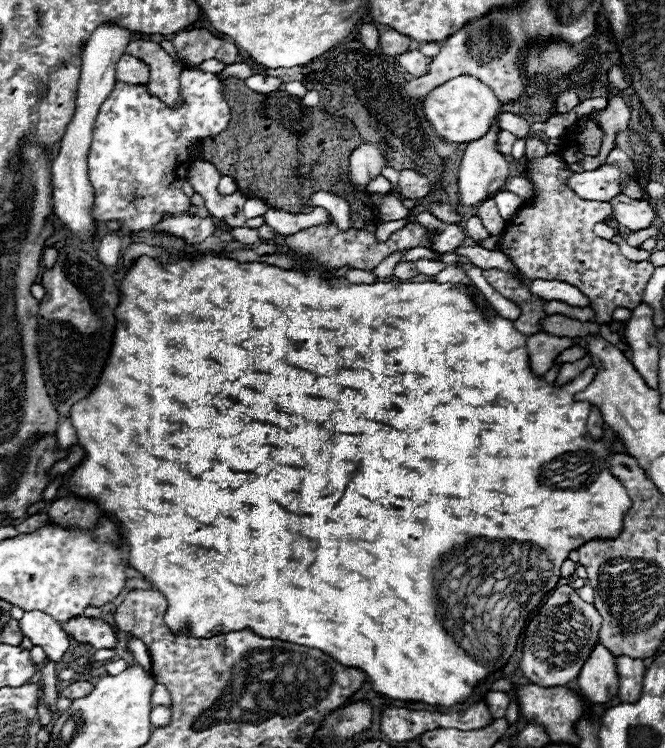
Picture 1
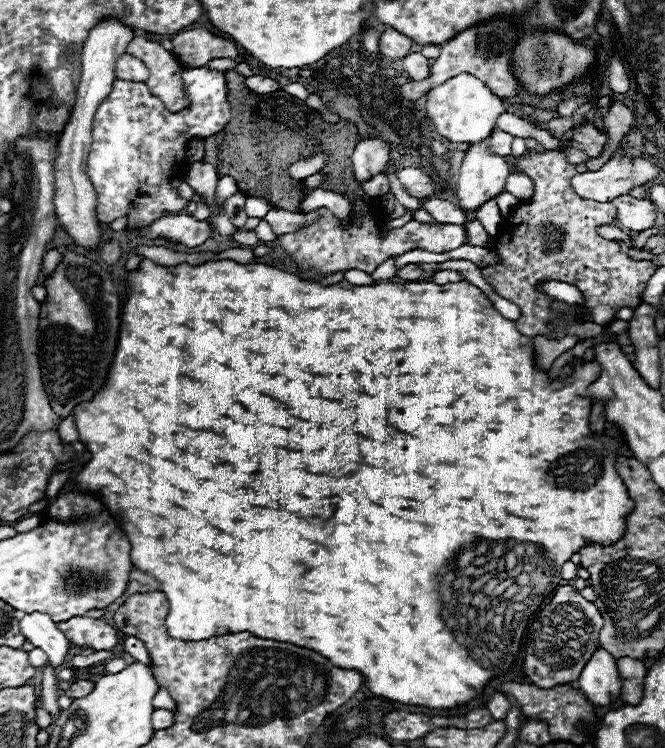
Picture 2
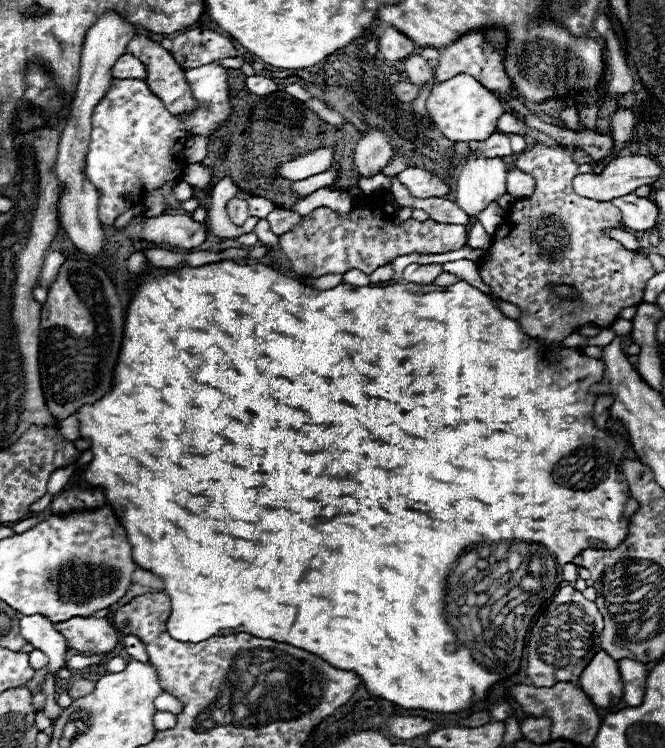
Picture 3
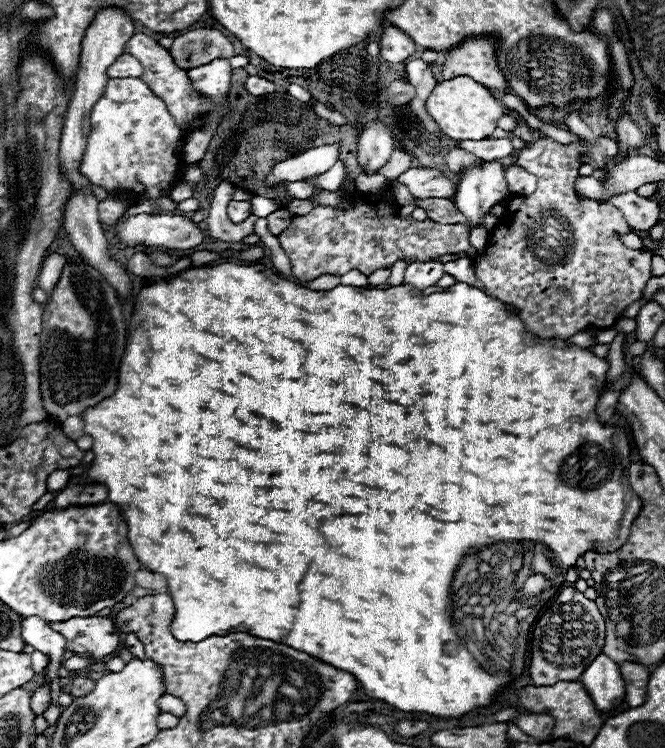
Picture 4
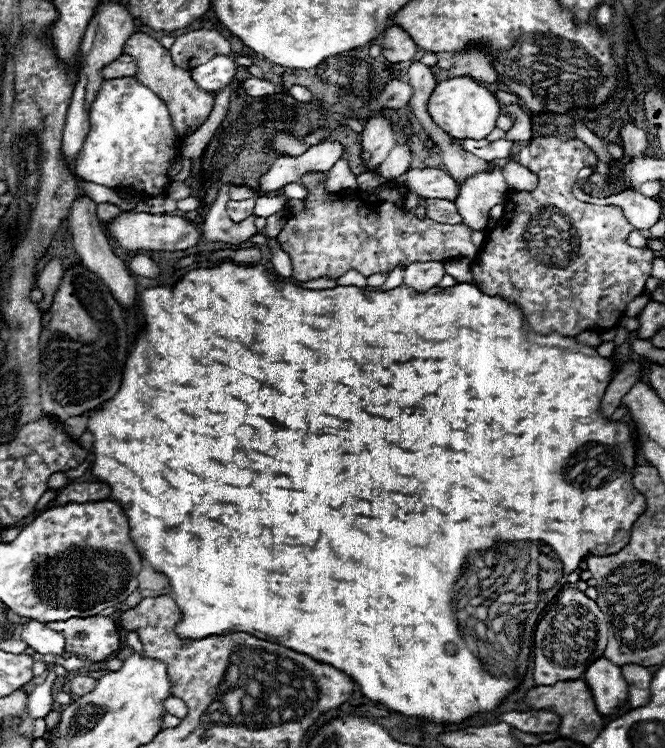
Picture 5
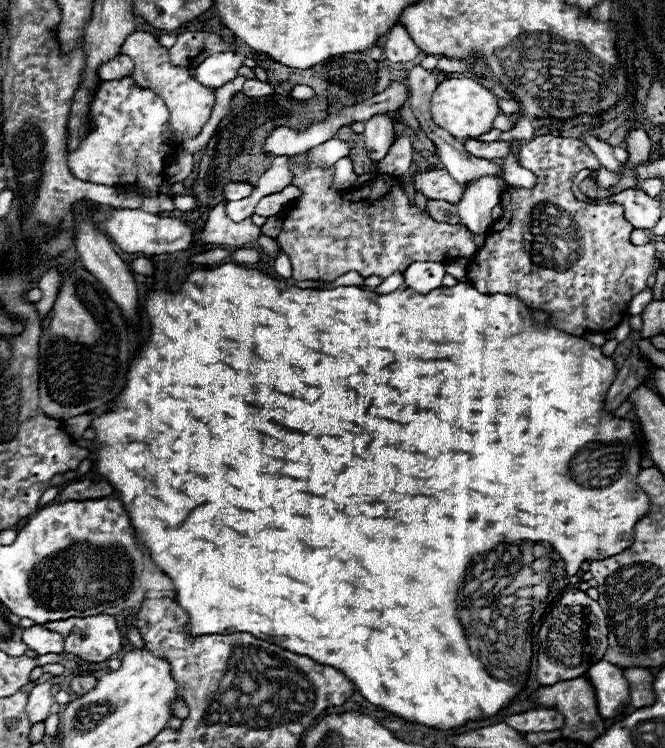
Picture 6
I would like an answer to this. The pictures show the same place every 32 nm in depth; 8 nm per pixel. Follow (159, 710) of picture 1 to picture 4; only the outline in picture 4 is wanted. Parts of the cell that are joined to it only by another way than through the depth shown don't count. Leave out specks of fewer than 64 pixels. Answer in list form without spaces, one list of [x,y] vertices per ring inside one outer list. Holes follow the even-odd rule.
[[[162,712],[162,714],[158,714],[158,716],[156,716],[156,726],[158,726],[160,730],[174,728],[176,724],[178,724],[178,718],[176,718],[174,714],[170,714],[170,712]]]

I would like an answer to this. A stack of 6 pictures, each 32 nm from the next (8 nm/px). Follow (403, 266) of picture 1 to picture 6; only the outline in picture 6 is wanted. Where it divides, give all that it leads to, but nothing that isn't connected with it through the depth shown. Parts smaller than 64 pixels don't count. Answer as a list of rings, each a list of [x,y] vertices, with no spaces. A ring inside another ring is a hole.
[[[414,262],[404,272],[404,284],[420,294],[426,294],[442,284],[446,270],[442,262]]]

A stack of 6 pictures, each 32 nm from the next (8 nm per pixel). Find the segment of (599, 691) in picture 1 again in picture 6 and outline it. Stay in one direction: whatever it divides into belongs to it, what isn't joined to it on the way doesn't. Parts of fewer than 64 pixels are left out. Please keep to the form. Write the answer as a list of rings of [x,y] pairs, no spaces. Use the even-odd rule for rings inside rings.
[[[606,660],[596,662],[584,674],[594,688],[596,706],[602,718],[614,718],[622,714],[622,708],[630,700],[630,688],[622,674],[622,668]]]

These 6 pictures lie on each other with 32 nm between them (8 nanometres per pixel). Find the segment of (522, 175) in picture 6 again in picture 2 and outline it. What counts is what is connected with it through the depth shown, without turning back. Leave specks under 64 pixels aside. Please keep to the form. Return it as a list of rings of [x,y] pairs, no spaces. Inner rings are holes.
[[[522,172],[510,174],[508,180],[506,180],[506,192],[514,194],[514,196],[518,196],[522,200],[528,200],[534,194],[534,182]]]

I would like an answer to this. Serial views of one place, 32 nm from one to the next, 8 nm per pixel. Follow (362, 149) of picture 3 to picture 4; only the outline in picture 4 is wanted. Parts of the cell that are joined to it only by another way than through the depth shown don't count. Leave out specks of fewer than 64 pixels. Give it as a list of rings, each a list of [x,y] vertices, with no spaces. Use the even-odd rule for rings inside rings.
[[[372,122],[364,128],[358,140],[358,164],[364,174],[376,174],[390,158],[394,140],[382,122]]]

